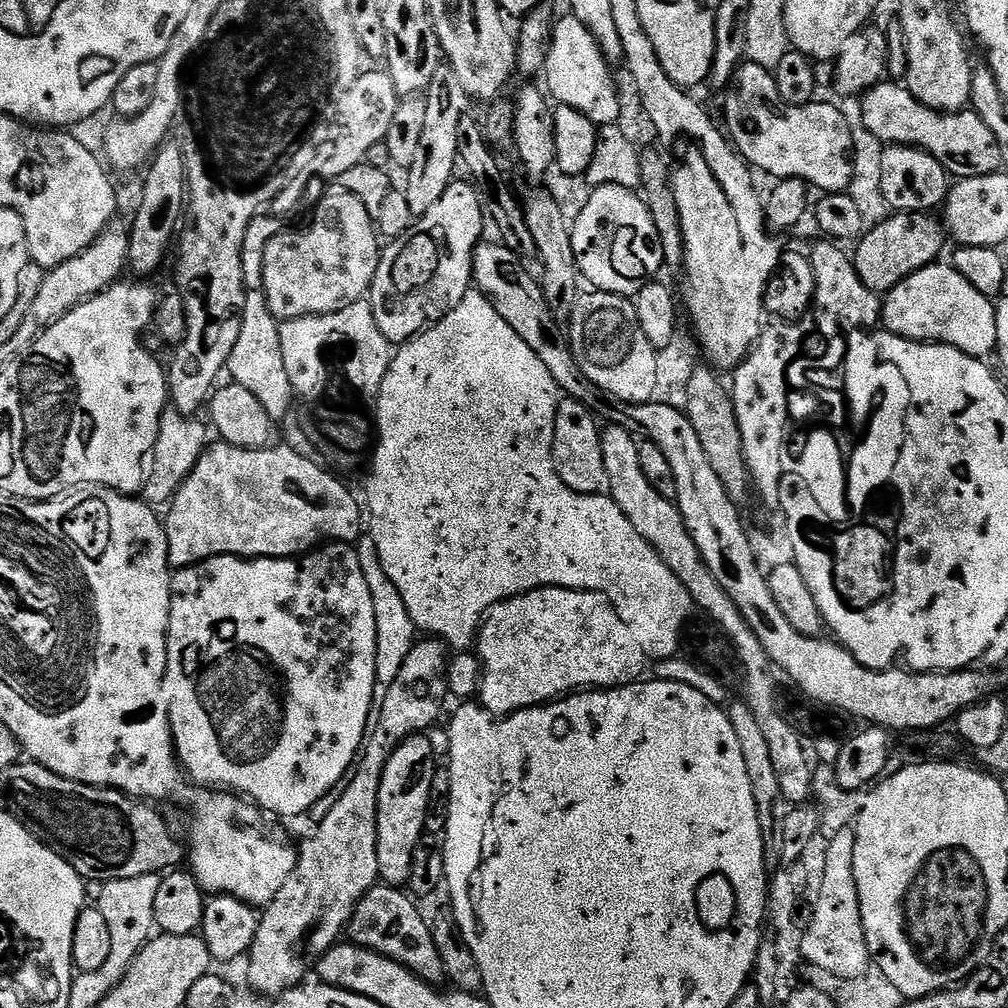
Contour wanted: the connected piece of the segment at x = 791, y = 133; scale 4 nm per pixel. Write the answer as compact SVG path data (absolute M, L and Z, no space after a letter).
M751 62L741 63L727 89L726 132L737 152L753 169L776 176L777 181L802 179L820 192L847 193L854 178L853 125L832 104L792 105L782 98L775 75Z

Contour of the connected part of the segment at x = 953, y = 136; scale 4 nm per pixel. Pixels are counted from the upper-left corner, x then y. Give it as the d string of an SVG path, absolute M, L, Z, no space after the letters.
M881 82L863 93L864 119L862 124L885 145L906 144L924 149L953 177L989 176L1005 167L998 138L986 126L979 113L973 110L937 112L927 108L903 83Z

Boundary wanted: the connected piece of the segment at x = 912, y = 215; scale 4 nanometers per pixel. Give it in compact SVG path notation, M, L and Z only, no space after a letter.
M896 212L895 214L889 214L880 224L871 225L860 236L858 243L855 245L857 248L856 252L854 251L854 263L858 270L858 276L862 278L862 282L866 282L868 289L877 294L886 294L910 274L935 264L941 259L940 251L944 248L946 228L939 219L936 221L934 217L935 215L922 212Z

